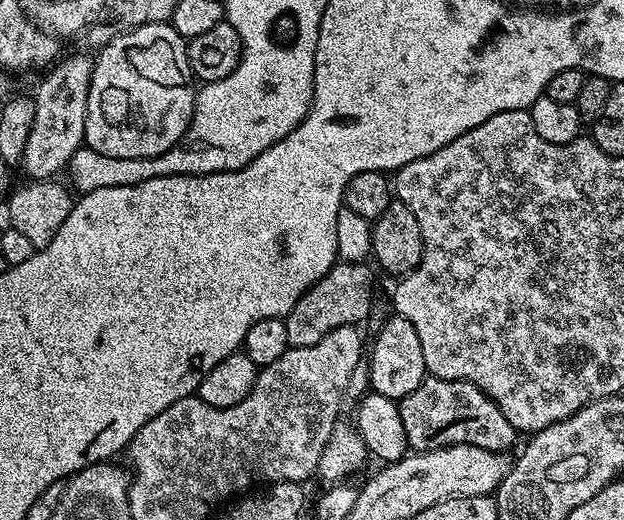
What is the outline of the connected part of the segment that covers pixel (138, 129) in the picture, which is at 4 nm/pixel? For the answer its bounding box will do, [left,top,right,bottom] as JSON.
[85,23,195,159]

